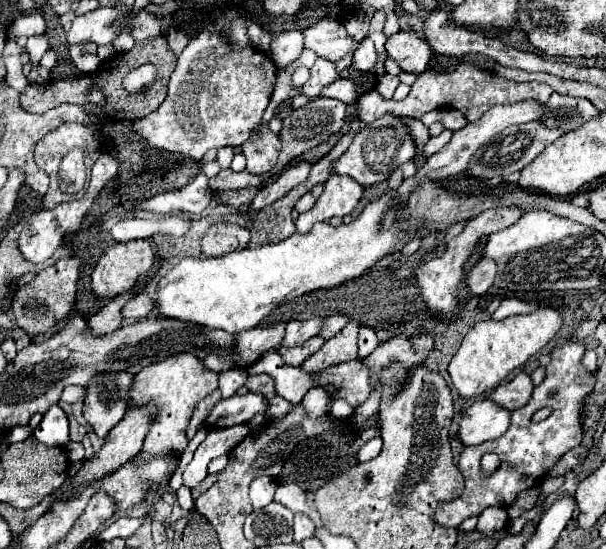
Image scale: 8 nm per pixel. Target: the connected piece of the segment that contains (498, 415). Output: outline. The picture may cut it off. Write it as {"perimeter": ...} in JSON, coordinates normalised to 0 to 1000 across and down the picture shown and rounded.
{"perimeter":[[[810,727],[784,730],[764,756],[757,796],[767,811],[794,811],[827,796],[843,774],[843,749]]]}

